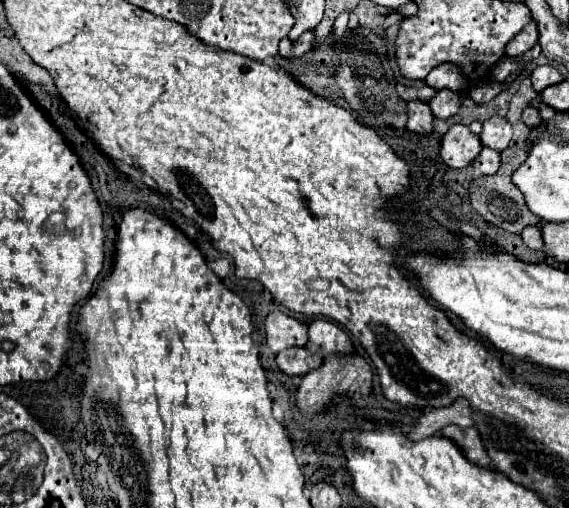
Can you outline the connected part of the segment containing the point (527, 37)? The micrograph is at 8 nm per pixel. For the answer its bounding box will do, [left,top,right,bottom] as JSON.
[506,20,538,56]

